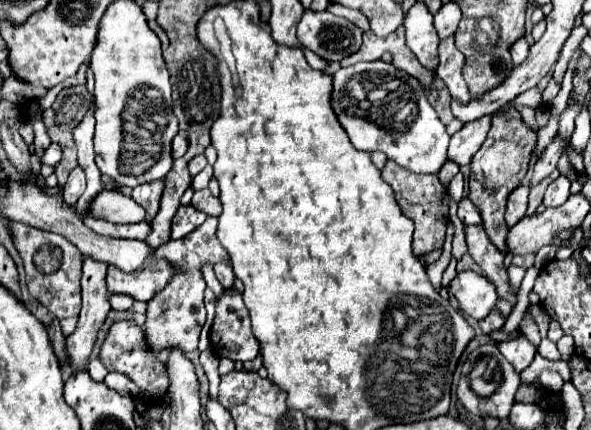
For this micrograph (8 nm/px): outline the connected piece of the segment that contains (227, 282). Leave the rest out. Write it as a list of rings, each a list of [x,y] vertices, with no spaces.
[[[221,262],[221,264],[217,264],[217,280],[221,282],[223,288],[231,288],[231,286],[233,286],[235,276],[233,276],[233,268],[231,268],[229,262]]]

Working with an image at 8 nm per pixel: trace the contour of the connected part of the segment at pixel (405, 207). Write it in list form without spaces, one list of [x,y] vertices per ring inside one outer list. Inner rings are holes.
[[[387,160],[385,168],[381,170],[381,176],[393,188],[395,200],[397,200],[401,212],[407,218],[411,218],[413,224],[415,224],[413,254],[417,258],[421,258],[421,256],[425,256],[431,250],[442,249],[449,217],[449,206],[447,199],[443,196],[443,190],[445,188],[435,178],[435,174],[415,174],[411,170],[405,170],[405,168],[397,166],[397,162]]]

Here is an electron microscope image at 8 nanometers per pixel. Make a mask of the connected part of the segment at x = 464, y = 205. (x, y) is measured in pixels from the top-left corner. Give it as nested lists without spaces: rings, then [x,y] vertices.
[[[467,196],[461,198],[461,202],[459,202],[459,210],[457,210],[457,216],[459,216],[459,220],[461,220],[465,226],[469,226],[469,224],[481,224],[479,210],[473,206],[473,202],[471,202]]]

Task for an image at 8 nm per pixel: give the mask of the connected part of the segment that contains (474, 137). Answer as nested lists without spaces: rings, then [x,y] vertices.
[[[487,115],[479,120],[465,124],[459,132],[451,136],[449,144],[449,158],[455,160],[459,166],[469,164],[473,154],[479,150],[481,142],[485,140],[490,129],[493,115]]]

